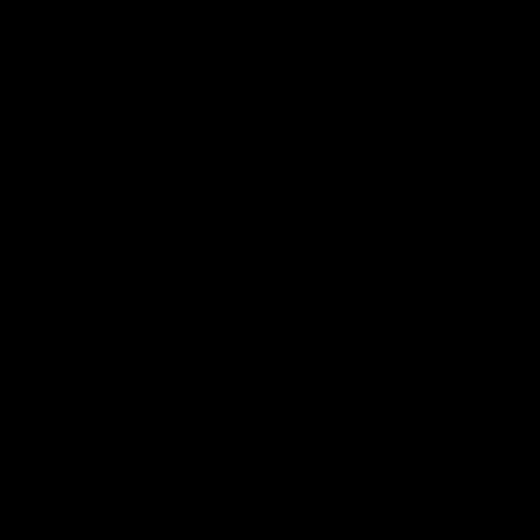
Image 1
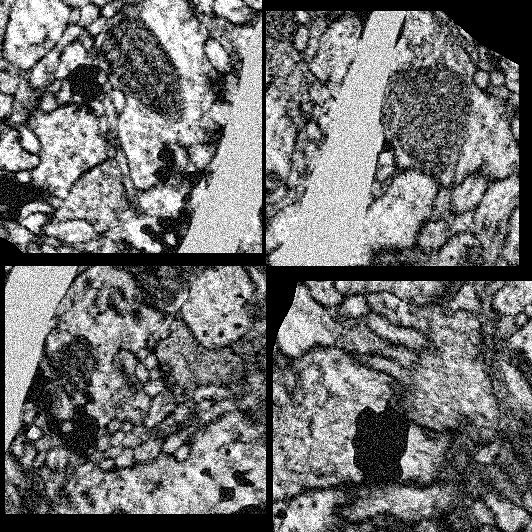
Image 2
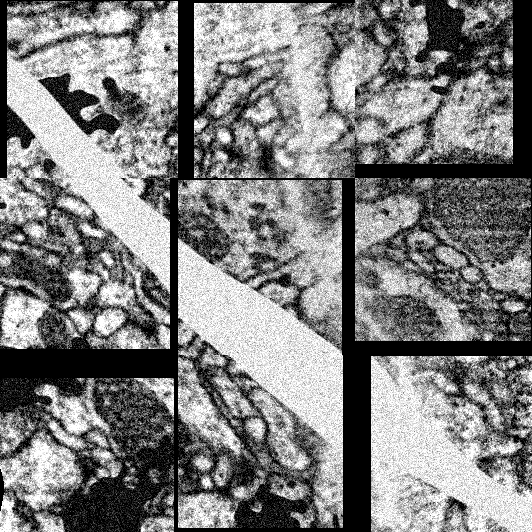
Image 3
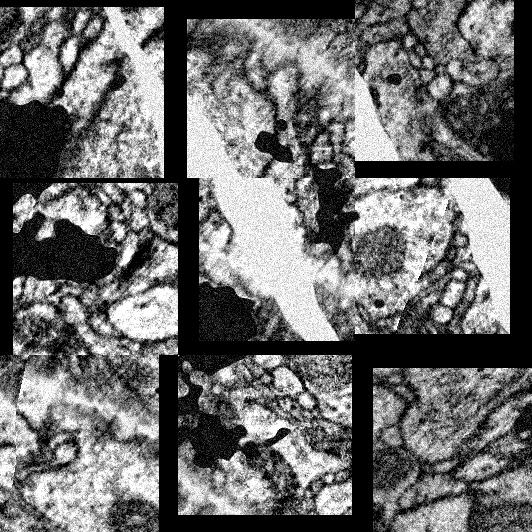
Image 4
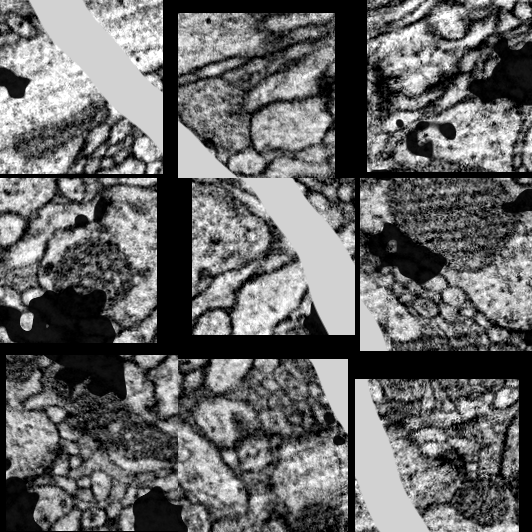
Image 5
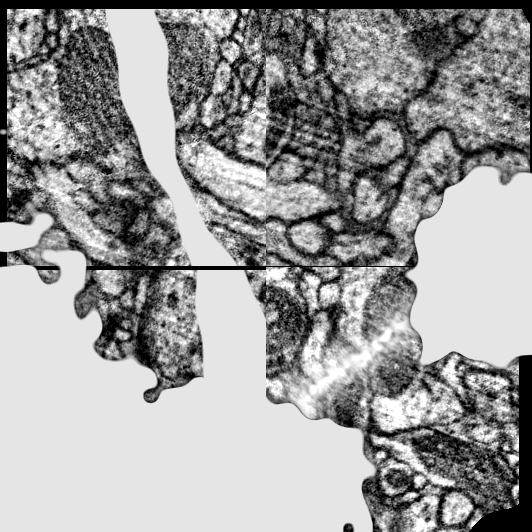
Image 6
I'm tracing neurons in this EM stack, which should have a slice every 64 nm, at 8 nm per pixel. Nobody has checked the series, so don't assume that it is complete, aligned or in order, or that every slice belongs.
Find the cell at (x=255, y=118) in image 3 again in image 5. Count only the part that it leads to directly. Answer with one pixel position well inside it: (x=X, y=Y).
(x=144, y=147)

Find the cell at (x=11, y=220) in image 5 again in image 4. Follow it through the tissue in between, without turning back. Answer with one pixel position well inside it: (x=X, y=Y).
(x=440, y=314)

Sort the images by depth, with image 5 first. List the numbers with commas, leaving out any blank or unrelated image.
5, 6, 3, 2, 4

